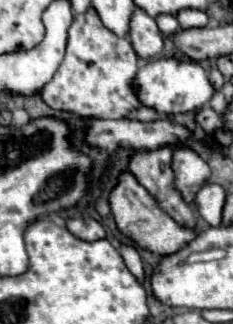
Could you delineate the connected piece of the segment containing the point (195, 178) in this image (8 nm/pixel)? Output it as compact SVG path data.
M176 146L172 154L172 170L174 170L174 186L182 194L182 198L192 204L196 192L210 178L210 166L188 146Z

